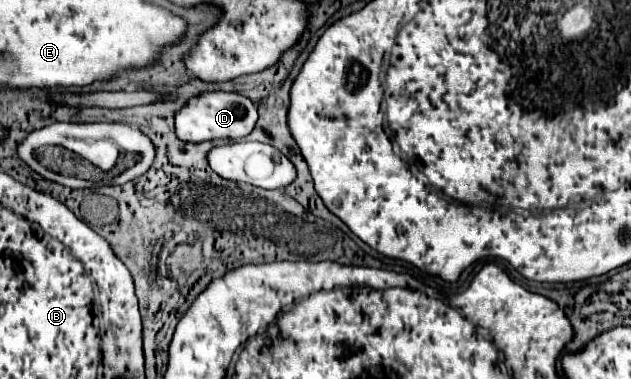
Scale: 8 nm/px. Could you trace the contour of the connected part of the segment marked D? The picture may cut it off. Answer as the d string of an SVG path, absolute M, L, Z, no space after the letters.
M212 91L190 99L190 103L176 113L176 135L186 143L202 143L216 139L238 141L252 133L256 121L258 121L258 111L250 99L246 99L240 93Z

